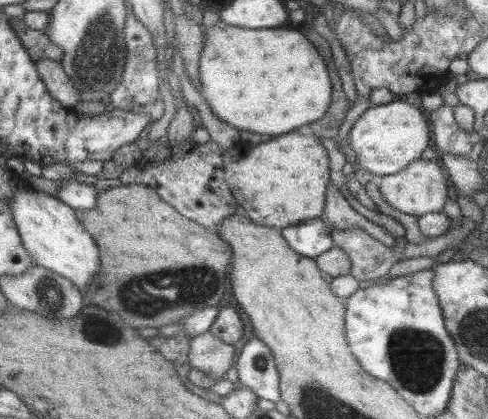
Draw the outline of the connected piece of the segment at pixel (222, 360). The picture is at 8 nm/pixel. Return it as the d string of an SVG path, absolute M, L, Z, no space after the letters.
M209 331L191 339L189 351L191 366L216 378L217 382L225 379L226 371L234 365L234 357L236 347L224 343Z

